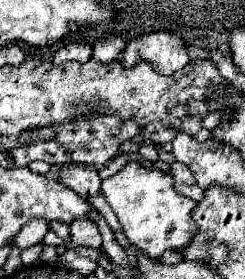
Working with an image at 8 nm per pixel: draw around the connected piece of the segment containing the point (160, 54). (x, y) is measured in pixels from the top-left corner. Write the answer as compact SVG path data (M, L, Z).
M149 33L129 41L125 47L121 65L125 69L133 67L139 59L153 61L161 67L163 75L173 75L177 69L189 63L185 43L173 33Z

